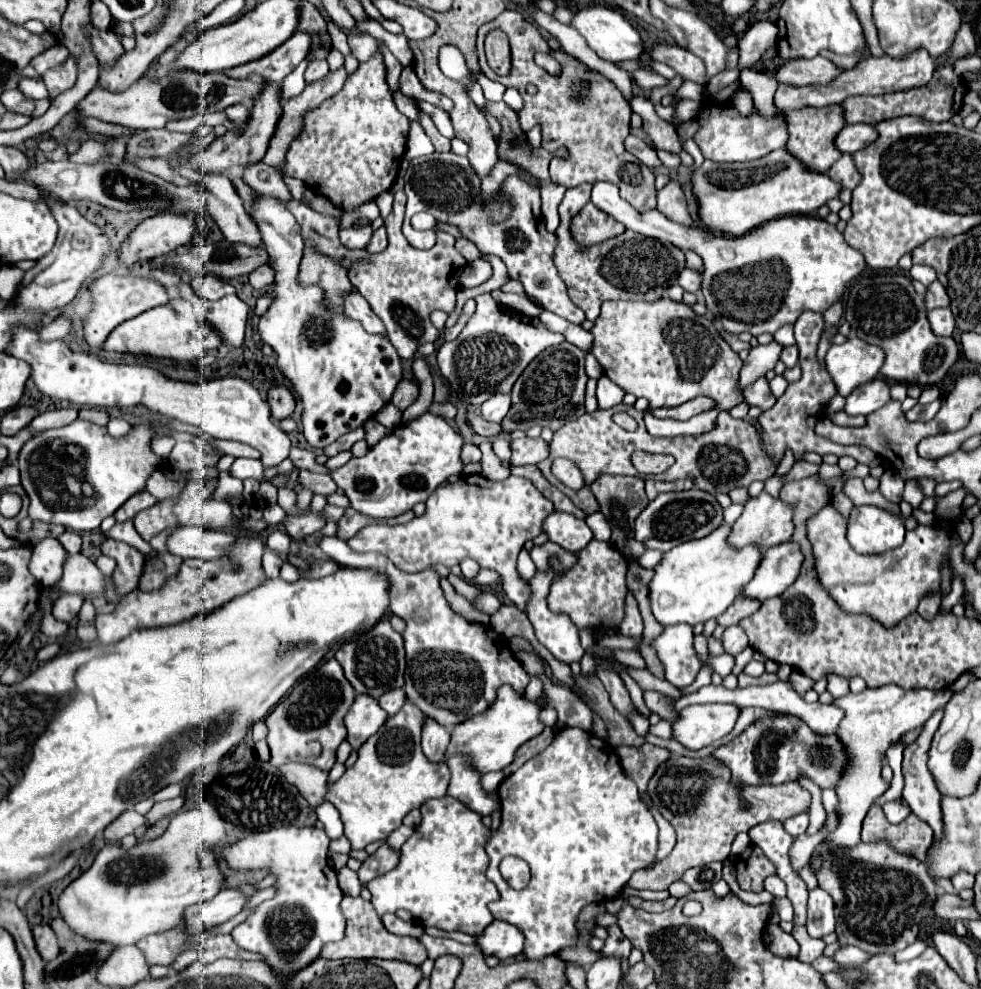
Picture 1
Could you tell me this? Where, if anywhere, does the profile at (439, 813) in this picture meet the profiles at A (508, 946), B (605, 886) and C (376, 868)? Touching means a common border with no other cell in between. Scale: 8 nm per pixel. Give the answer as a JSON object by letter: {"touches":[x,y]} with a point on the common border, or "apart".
{"A":{"touches":[485,928]},"B":{"touches":[490,879]},"C":{"touches":[386,871]}}

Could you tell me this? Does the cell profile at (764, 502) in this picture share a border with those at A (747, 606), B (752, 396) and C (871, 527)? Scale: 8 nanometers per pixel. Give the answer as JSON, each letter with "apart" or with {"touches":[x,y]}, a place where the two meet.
{"A":"apart","B":"apart","C":"apart"}

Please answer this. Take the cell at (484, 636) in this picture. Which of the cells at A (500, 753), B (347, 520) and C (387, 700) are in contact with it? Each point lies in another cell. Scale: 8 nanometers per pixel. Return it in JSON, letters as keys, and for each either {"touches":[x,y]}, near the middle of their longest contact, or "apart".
{"A":{"touches":[491,704]},"B":{"touches":[339,538]},"C":{"touches":[405,694]}}

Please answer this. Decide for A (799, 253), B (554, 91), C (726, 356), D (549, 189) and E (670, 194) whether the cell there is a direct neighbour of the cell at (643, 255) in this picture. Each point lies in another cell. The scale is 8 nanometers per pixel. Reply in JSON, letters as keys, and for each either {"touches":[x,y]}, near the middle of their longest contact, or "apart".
{"A":{"touches":[656,239]},"B":{"touches":[580,185]},"C":{"touches":[625,300]},"D":{"touches":[558,211]},"E":"apart"}

